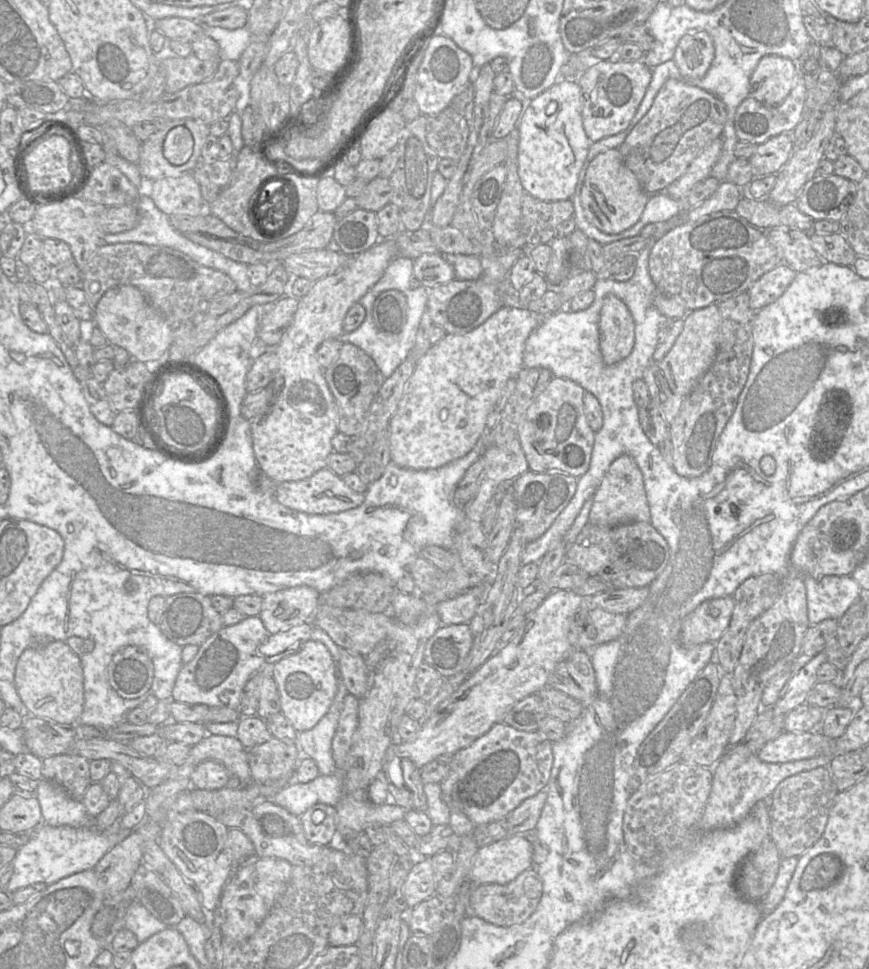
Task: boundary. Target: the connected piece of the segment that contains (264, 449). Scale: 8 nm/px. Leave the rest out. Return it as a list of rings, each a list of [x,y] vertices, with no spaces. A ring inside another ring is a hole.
[[[394,237],[380,239],[364,252],[351,257],[337,272],[315,281],[310,291],[299,300],[298,309],[290,327],[277,345],[278,370],[270,384],[271,402],[266,409],[248,420],[252,446],[260,471],[275,483],[299,481],[311,477],[327,467],[327,457],[333,452],[332,439],[338,433],[338,410],[335,399],[324,378],[324,370],[317,360],[320,344],[344,333],[343,322],[349,309],[382,277],[391,260],[397,256]]]

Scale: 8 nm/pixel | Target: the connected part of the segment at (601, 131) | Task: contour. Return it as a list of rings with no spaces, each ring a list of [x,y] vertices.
[[[611,58],[598,61],[579,78],[583,92],[584,130],[591,142],[624,131],[634,117],[652,79],[652,68],[643,61],[622,61]]]

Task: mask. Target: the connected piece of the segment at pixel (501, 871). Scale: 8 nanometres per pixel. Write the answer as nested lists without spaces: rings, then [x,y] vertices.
[[[528,834],[507,837],[478,848],[469,880],[475,884],[507,884],[533,866],[533,846]]]

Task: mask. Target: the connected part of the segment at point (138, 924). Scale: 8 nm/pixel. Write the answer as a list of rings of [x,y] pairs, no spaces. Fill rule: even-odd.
[[[132,901],[127,906],[124,913],[124,925],[136,935],[139,943],[168,927],[138,901]]]

